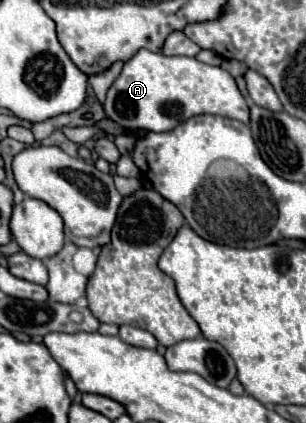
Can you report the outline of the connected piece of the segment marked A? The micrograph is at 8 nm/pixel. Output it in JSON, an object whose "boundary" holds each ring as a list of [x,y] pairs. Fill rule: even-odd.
{"boundary":[[[144,48],[138,50],[124,64],[120,76],[108,90],[104,110],[106,110],[108,118],[112,118],[122,128],[128,128],[128,130],[140,128],[140,130],[150,130],[150,132],[170,132],[172,128],[176,128],[176,124],[182,124],[184,120],[188,120],[196,114],[218,114],[218,116],[240,120],[240,122],[248,124],[248,112],[250,112],[246,98],[238,90],[236,80],[228,70],[224,70],[220,66],[210,66],[210,64],[198,62],[196,58],[164,56],[160,52],[150,52]]]}

